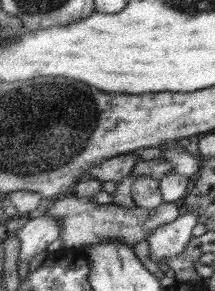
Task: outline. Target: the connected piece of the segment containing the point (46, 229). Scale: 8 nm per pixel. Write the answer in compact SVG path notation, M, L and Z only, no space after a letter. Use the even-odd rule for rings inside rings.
M46 214L40 218L30 220L22 229L17 230L16 238L21 243L18 254L19 263L29 261L47 250L47 246L61 234L59 221L48 217Z

